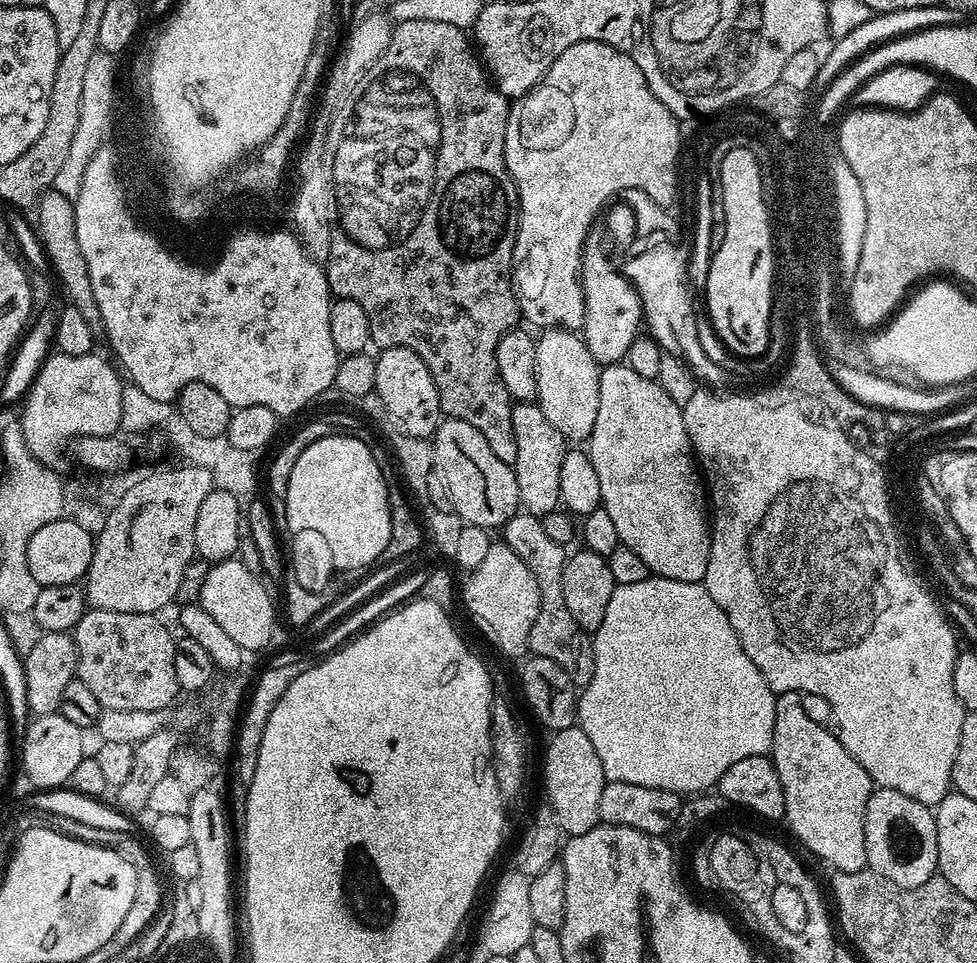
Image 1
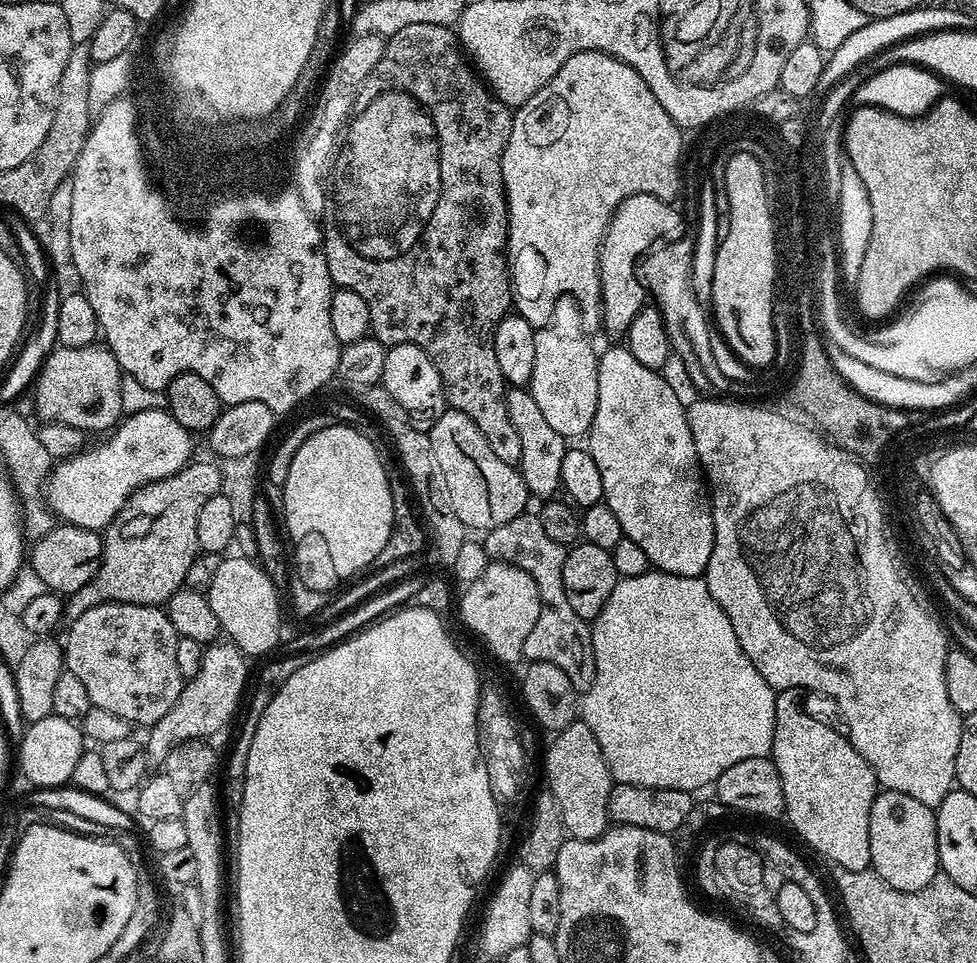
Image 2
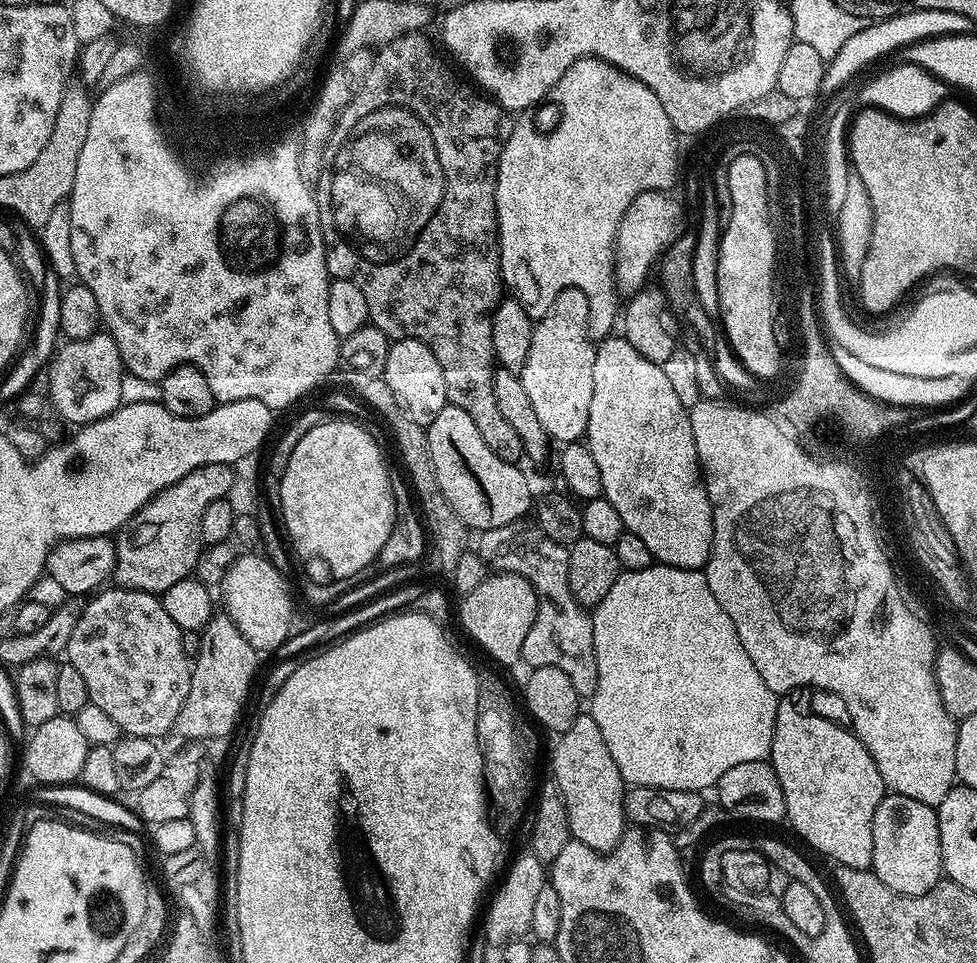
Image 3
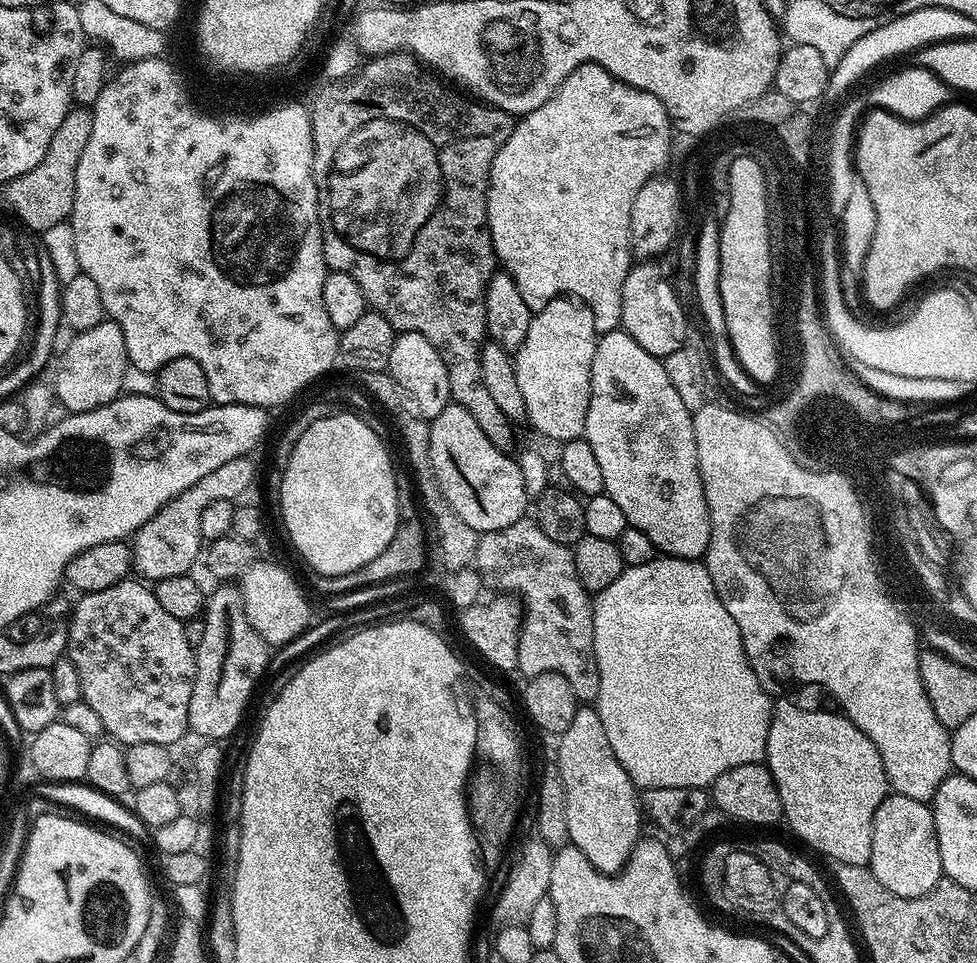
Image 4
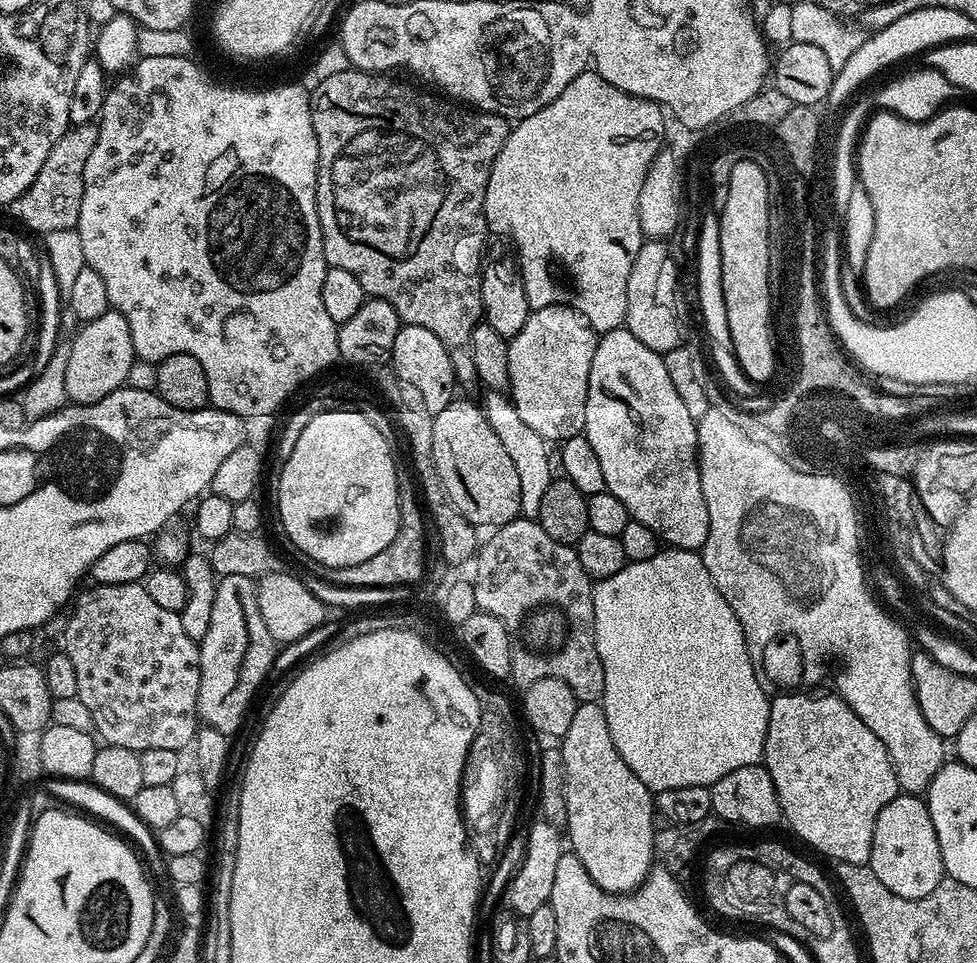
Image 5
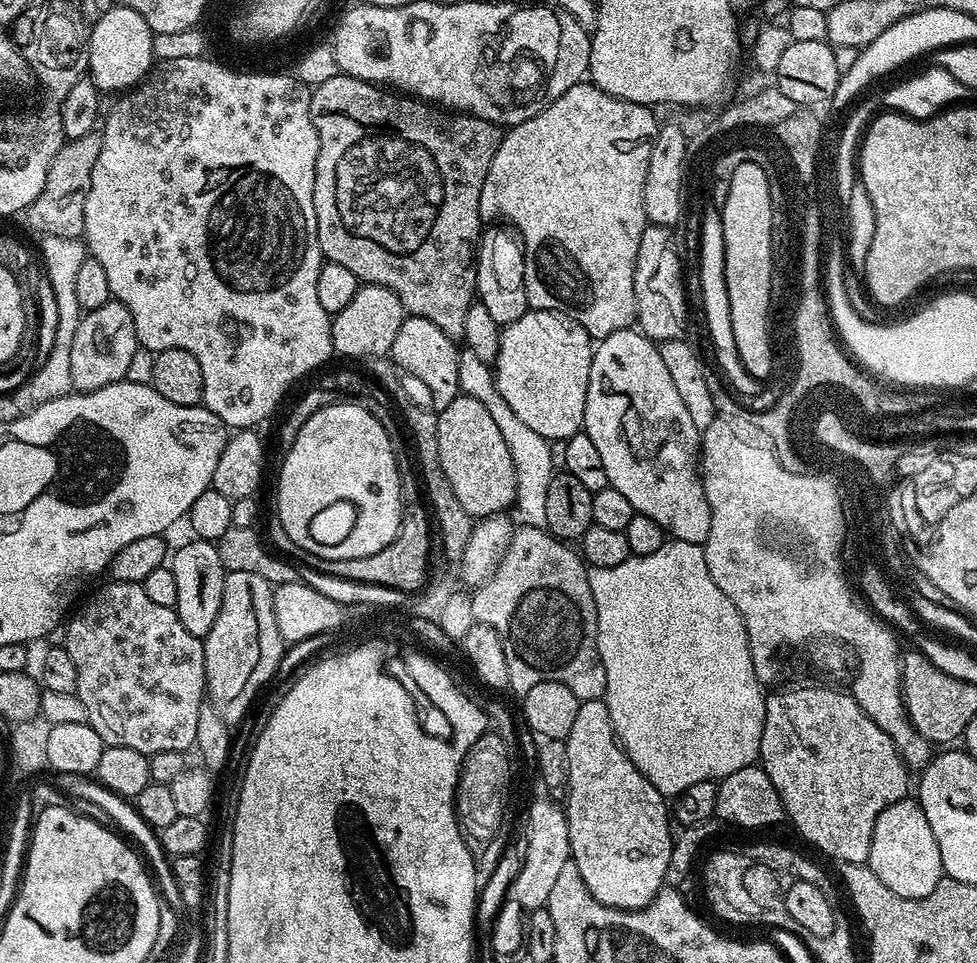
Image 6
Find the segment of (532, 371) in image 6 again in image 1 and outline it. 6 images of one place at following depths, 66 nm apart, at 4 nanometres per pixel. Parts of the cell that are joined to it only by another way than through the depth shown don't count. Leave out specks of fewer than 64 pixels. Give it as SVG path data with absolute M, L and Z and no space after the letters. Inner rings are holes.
M550 328L539 333L536 342L536 400L542 414L550 418L554 430L561 432L565 441L587 441L594 430L594 418L598 418L600 370L601 365L584 345L583 335L569 332L567 328Z

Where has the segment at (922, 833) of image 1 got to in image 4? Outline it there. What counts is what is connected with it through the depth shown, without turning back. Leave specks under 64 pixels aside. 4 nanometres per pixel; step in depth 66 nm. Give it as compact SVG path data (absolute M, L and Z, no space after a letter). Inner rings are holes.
M890 794L884 799L882 806L878 806L878 810L874 810L870 858L867 867L872 869L874 878L878 878L878 882L882 882L882 886L886 886L886 890L890 890L890 894L898 894L902 898L918 898L922 894L934 890L934 886L942 878L944 867L940 861L934 814L925 801Z

